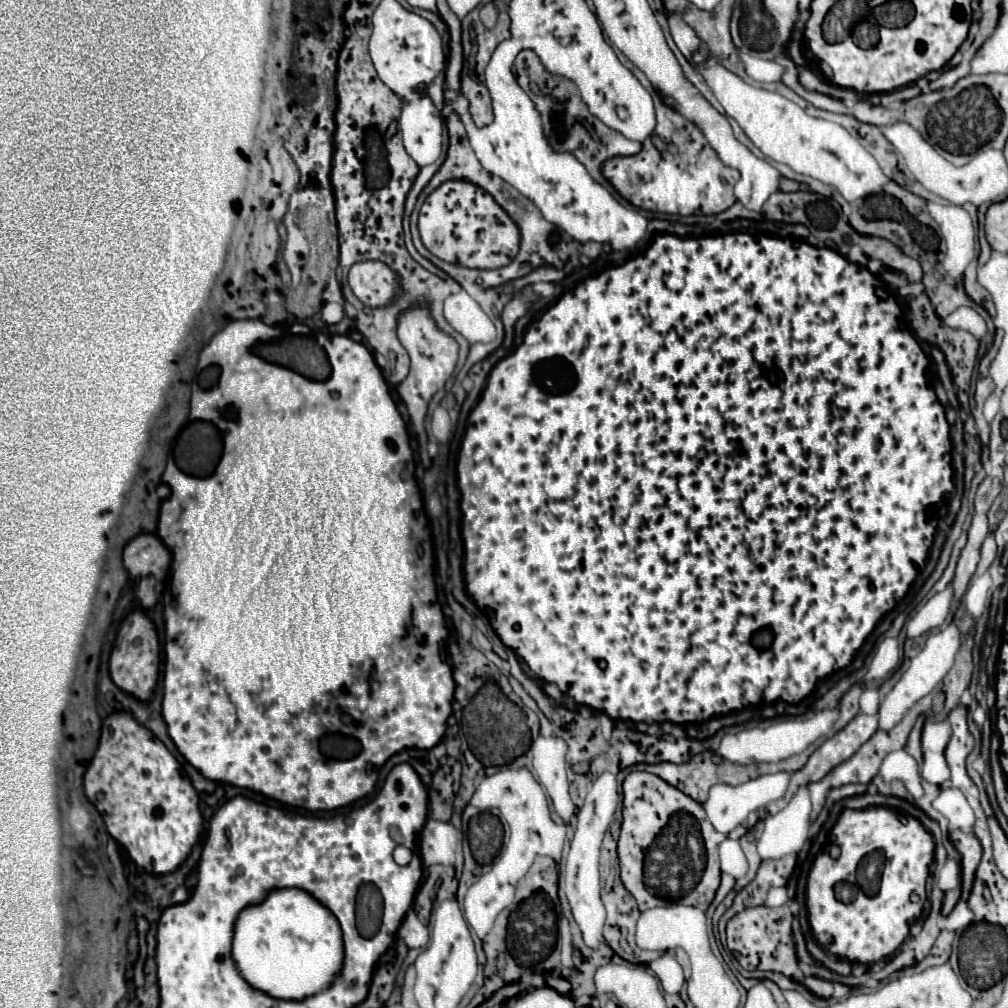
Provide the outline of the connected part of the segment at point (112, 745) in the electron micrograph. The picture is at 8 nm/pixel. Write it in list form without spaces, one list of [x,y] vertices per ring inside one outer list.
[[[113,713],[103,721],[99,749],[85,773],[85,795],[101,813],[109,835],[121,843],[135,865],[147,873],[165,875],[175,871],[185,861],[199,837],[201,811],[197,791],[183,775],[181,765],[167,751],[167,747],[129,713]]]

